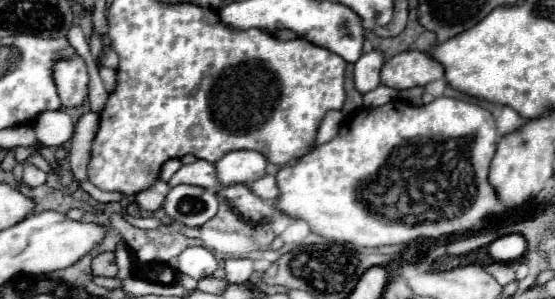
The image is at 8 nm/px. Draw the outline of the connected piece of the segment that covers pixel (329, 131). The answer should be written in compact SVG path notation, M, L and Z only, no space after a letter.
M330 111L320 123L320 129L318 129L318 135L316 135L316 145L322 145L322 143L330 141L332 137L336 137L342 121L344 121L344 115L340 111Z

